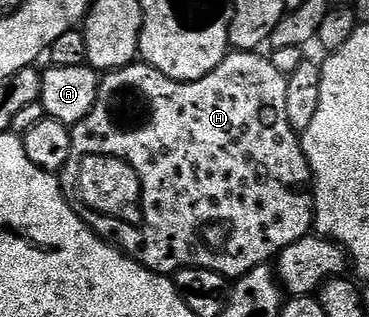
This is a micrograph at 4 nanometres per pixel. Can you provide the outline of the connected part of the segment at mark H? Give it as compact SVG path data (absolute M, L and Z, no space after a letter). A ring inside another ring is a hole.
M230 51L203 79L198 81L172 81L157 68L144 61L136 62L125 68L108 70L102 77L96 95L95 107L77 125L70 128L72 135L71 155L59 174L61 189L67 203L83 219L102 241L116 245L122 253L135 258L143 267L153 273L176 274L179 269L210 269L227 279L236 279L247 275L255 267L269 265L283 251L299 239L310 236L314 228L313 219L313 172L305 158L301 138L287 123L287 76L273 66L268 56L261 51ZM97 157L114 157L117 161L129 165L129 169L109 169L102 177L89 173L81 177L88 169L97 165Z

